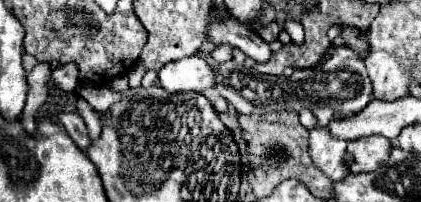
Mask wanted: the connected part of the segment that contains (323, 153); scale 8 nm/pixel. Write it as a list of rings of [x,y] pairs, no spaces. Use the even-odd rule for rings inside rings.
[[[317,127],[309,131],[309,153],[313,163],[331,179],[339,179],[347,175],[343,169],[343,151],[347,141],[339,141],[331,137],[327,127]]]

